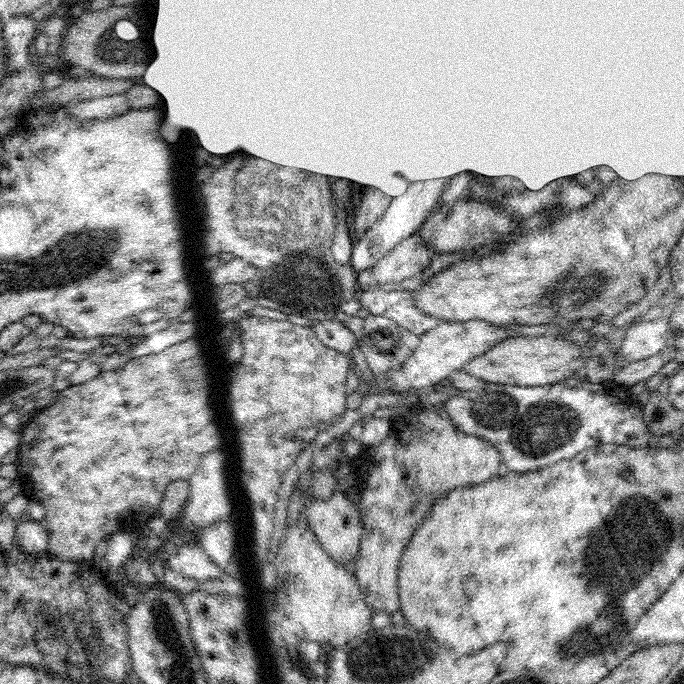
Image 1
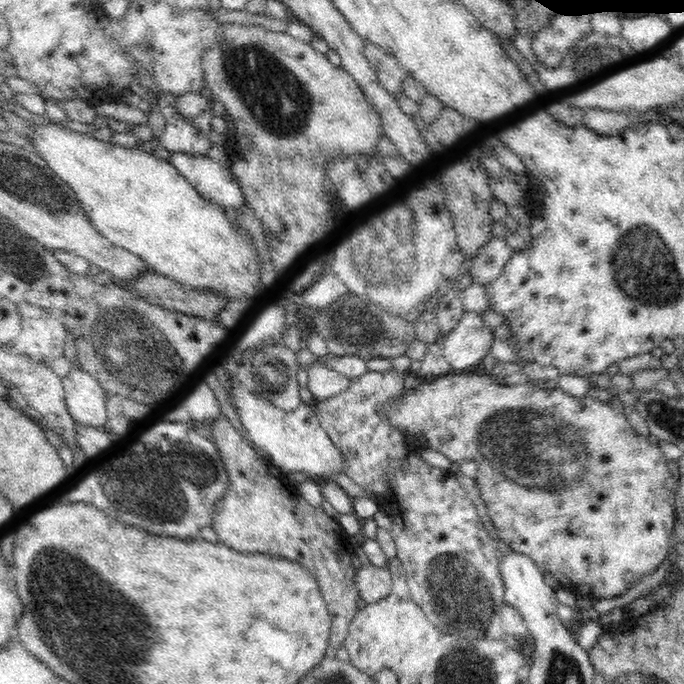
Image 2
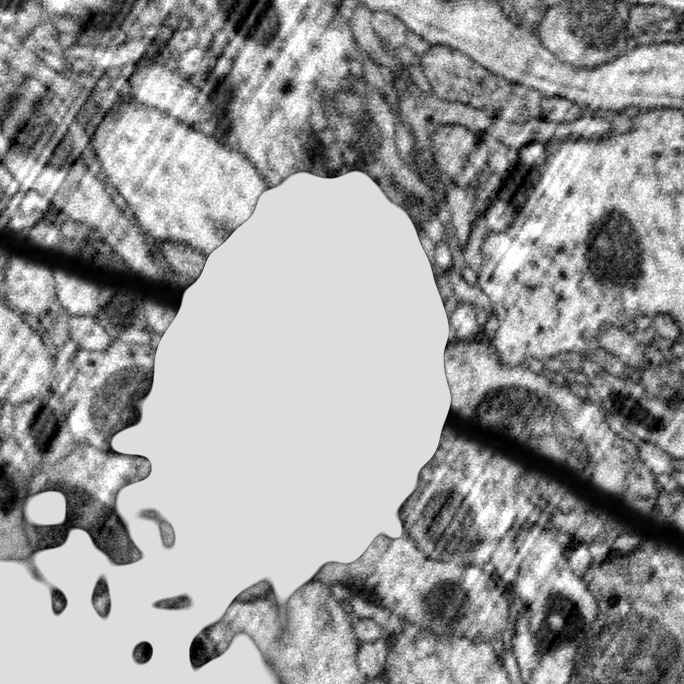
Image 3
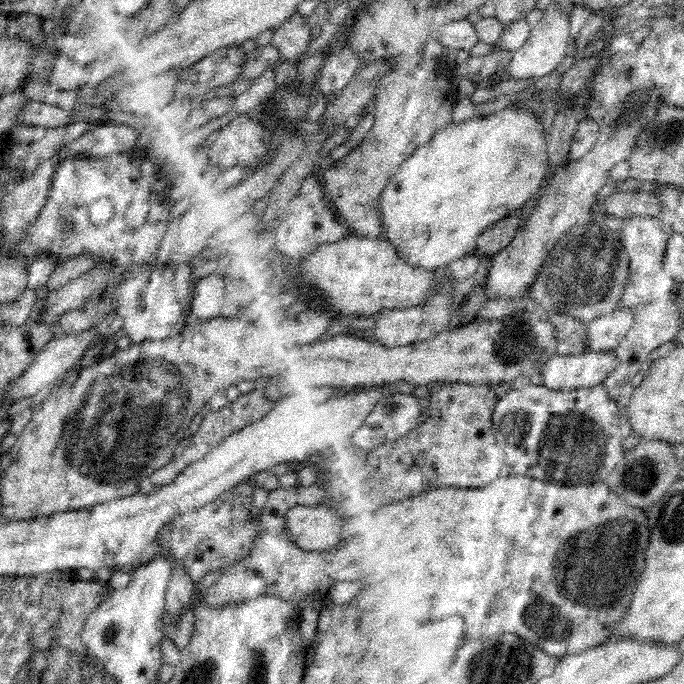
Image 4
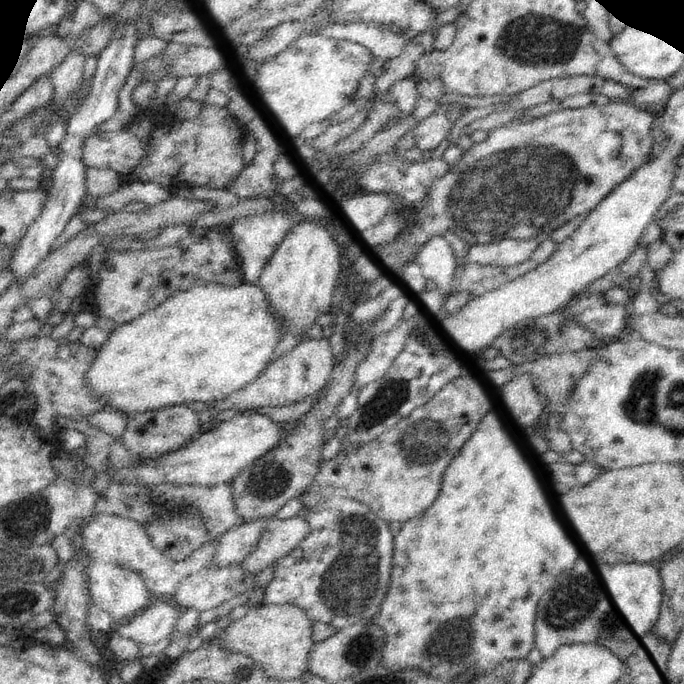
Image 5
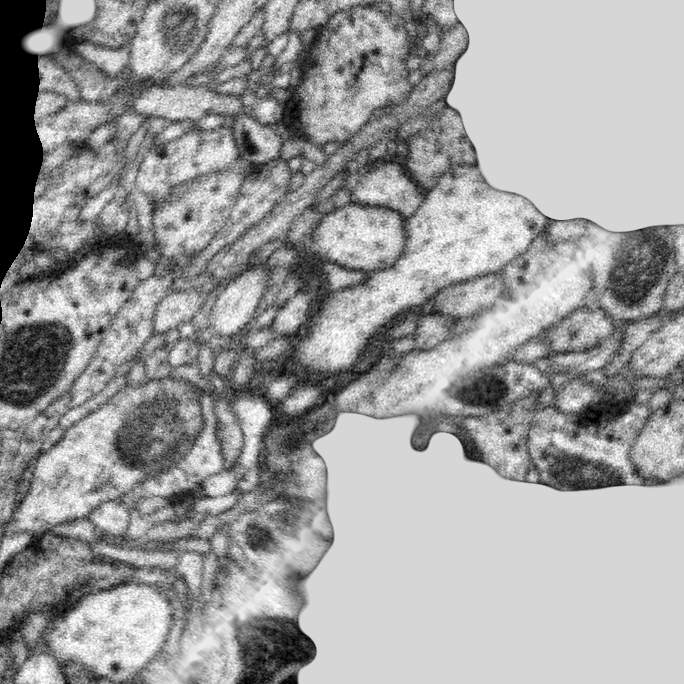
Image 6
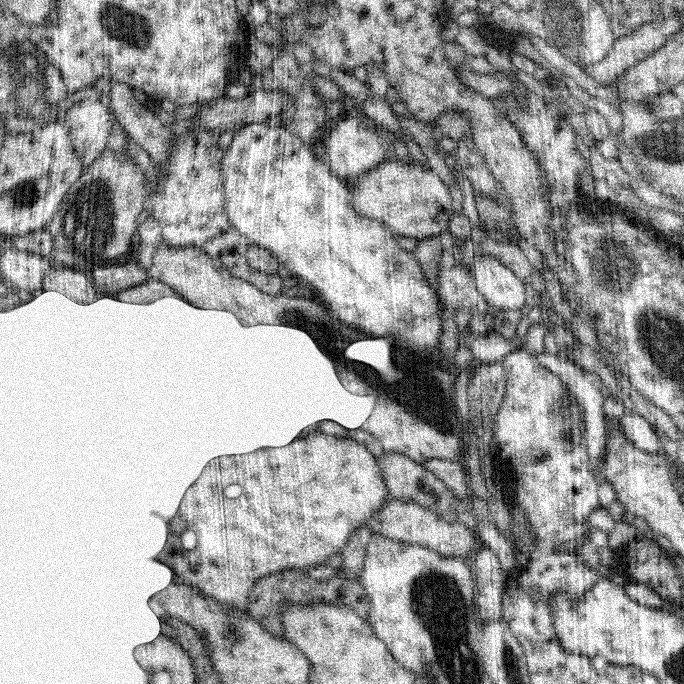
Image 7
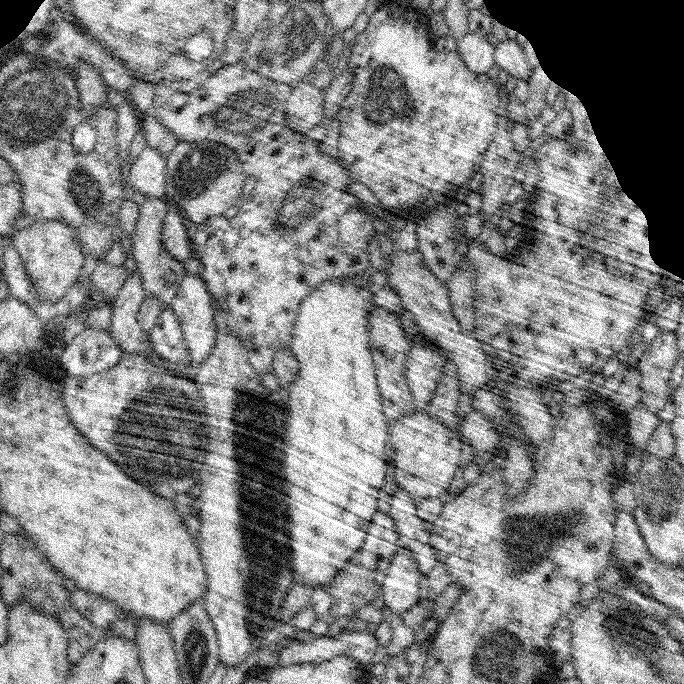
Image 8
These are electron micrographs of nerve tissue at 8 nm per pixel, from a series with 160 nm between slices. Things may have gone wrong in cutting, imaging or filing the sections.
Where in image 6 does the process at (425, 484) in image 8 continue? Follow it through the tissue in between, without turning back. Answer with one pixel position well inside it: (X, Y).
(362, 235)

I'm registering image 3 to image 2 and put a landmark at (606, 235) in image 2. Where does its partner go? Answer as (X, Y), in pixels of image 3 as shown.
(585, 219)

